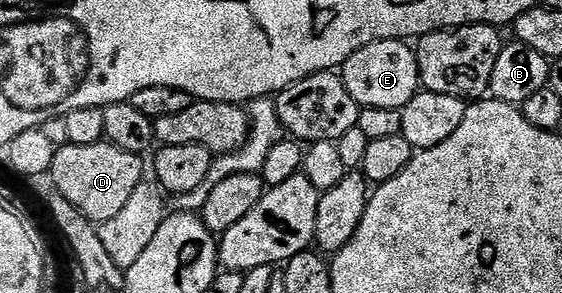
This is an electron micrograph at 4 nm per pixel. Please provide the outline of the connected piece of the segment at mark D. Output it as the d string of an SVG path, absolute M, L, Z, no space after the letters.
M102 141L95 145L75 145L57 148L53 159L51 178L53 183L91 222L98 225L111 221L115 213L123 210L123 205L131 198L131 193L143 181L141 175L142 156L132 155L115 144Z

